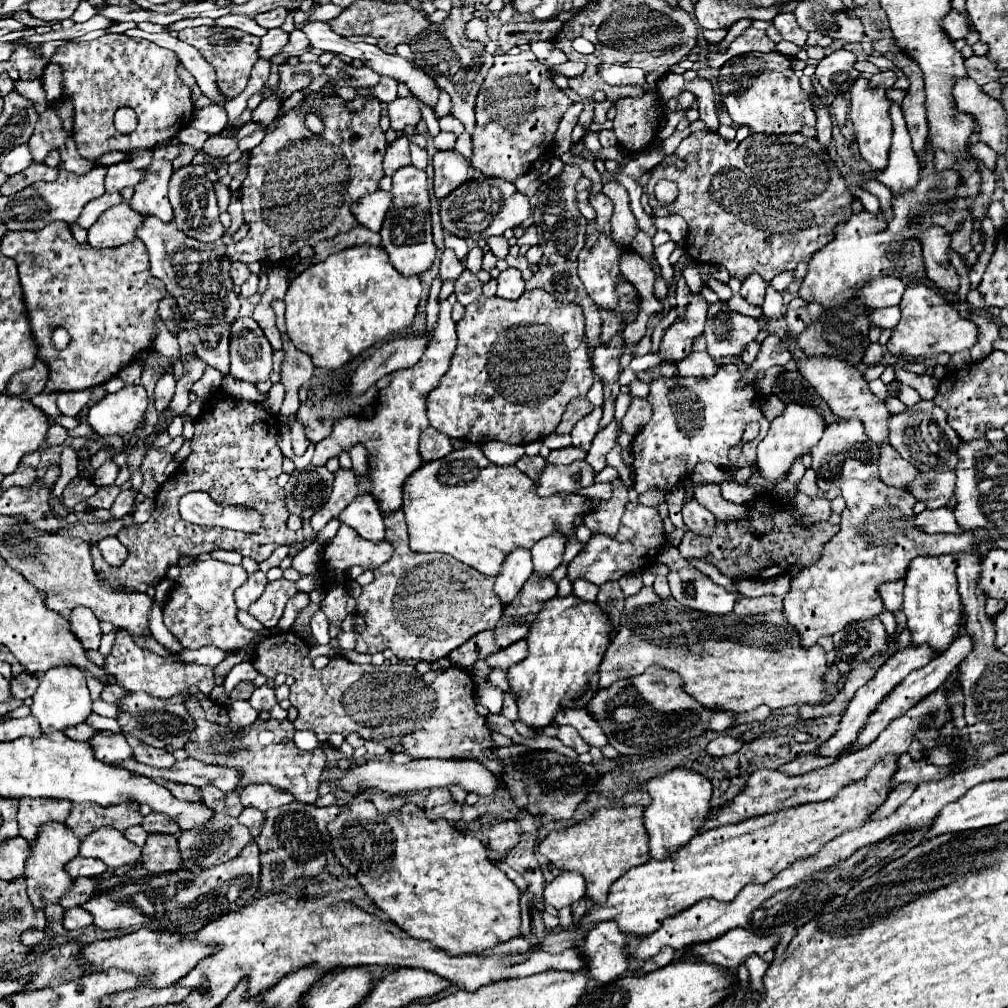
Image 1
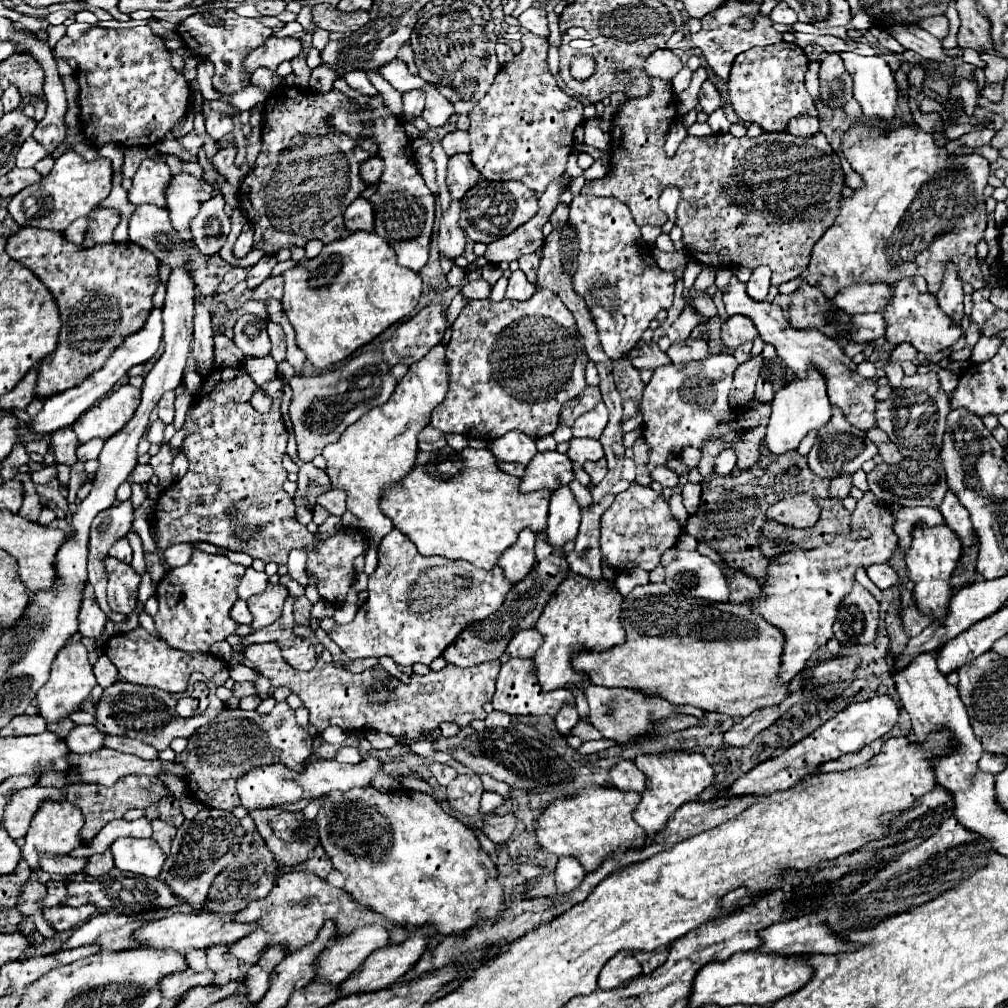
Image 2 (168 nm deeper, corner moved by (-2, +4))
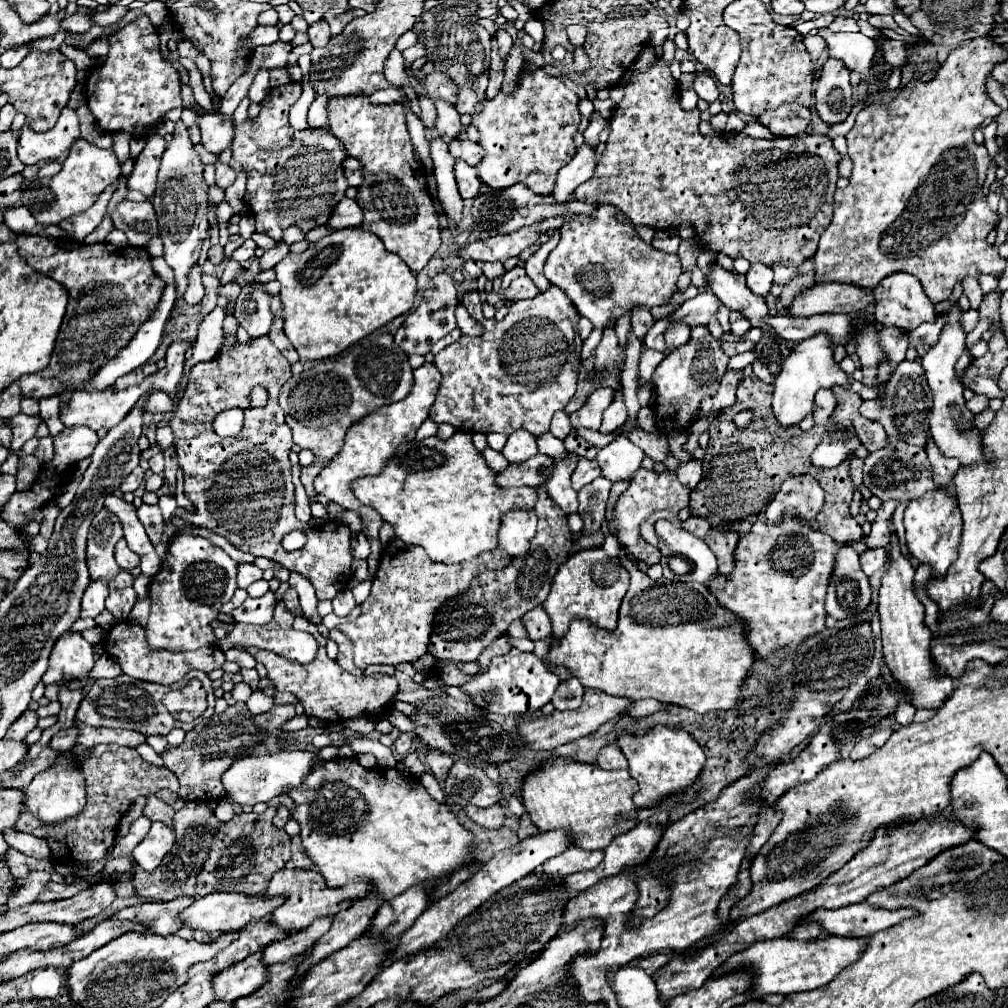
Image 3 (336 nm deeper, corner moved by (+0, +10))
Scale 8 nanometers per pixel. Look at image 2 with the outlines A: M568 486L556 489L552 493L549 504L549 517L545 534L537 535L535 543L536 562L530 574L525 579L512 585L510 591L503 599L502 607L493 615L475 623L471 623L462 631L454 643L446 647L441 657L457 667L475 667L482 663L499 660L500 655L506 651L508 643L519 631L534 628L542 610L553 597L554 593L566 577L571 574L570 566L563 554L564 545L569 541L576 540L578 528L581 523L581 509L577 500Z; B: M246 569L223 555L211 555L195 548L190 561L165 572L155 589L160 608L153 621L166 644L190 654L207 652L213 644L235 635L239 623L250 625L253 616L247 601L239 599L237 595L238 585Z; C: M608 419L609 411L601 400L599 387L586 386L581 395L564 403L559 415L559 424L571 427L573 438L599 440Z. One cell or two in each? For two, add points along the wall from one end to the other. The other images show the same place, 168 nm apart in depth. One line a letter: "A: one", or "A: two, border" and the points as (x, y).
A: two, border (545, 534), (546, 541), (549, 544), (556, 549), (561, 548)
B: two, border (238, 598), (229, 611), (229, 615), (238, 624)
C: two, border (601, 402), (584, 412), (571, 425), (571, 428)

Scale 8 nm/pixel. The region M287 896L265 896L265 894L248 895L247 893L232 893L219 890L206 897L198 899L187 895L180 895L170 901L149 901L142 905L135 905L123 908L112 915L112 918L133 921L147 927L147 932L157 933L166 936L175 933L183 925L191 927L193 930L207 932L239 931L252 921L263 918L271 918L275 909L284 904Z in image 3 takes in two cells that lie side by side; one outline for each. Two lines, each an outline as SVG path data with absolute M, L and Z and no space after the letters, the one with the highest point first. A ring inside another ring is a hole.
M219 890L201 899L195 898L194 904L182 911L181 918L184 925L191 927L193 930L201 930L207 932L220 932L222 934L227 931L239 931L252 921L263 918L271 918L275 909L284 904L287 896L265 896L265 894L248 895L247 893L232 893L229 891Z
M180 895L170 901L149 901L123 908L112 918L133 921L147 927L147 932L166 936L183 927L181 913L194 904L196 897Z

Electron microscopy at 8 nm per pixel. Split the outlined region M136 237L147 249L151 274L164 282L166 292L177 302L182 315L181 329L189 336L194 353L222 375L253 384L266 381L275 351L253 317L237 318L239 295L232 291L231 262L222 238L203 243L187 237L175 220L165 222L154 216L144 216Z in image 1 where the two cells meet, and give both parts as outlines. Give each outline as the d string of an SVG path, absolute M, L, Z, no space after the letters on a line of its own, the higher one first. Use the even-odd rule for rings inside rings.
M144 216L144 222L136 229L136 237L144 243L151 274L164 282L166 292L174 297L182 315L181 329L189 336L194 353L222 375L229 376L229 340L232 323L237 318L239 295L232 291L230 266L222 238L203 243L187 237L176 221L162 221L154 216Z
M253 317L236 318L229 340L229 376L250 383L266 381L272 371L274 350Z

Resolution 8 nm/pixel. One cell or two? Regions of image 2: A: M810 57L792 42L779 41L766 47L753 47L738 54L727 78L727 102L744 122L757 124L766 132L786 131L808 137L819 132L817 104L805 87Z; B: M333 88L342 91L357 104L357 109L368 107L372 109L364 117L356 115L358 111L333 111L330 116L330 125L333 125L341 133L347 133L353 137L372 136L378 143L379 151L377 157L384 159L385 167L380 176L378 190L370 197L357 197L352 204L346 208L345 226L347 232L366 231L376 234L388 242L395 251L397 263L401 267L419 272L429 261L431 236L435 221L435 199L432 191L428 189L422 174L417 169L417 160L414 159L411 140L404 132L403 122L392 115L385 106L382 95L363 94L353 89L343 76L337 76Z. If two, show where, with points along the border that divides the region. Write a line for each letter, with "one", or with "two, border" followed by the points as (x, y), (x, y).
A: two, border (816, 118), (809, 115), (798, 115), (787, 123), (785, 129)
B: two, border (369, 199), (374, 214), (373, 231)

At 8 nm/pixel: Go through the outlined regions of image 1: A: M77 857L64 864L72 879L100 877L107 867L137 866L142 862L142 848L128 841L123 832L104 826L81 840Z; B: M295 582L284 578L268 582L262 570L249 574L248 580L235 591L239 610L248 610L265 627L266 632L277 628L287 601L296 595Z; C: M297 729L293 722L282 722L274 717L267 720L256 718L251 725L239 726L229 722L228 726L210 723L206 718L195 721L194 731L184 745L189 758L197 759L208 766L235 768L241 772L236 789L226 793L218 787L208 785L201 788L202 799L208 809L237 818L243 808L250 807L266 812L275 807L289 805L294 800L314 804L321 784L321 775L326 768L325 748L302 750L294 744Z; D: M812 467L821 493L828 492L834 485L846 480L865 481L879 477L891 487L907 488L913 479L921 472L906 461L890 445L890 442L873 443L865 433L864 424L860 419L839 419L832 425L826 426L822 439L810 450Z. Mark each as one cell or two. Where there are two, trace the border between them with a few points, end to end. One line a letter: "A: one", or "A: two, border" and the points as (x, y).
A: two, border (79, 855), (99, 858), (107, 866)
B: two, border (268, 582), (261, 594), (248, 609)
C: two, border (295, 799), (285, 790), (272, 784), (251, 782), (239, 791), (239, 800), (243, 807)
D: two, border (879, 444), (878, 460), (878, 476)

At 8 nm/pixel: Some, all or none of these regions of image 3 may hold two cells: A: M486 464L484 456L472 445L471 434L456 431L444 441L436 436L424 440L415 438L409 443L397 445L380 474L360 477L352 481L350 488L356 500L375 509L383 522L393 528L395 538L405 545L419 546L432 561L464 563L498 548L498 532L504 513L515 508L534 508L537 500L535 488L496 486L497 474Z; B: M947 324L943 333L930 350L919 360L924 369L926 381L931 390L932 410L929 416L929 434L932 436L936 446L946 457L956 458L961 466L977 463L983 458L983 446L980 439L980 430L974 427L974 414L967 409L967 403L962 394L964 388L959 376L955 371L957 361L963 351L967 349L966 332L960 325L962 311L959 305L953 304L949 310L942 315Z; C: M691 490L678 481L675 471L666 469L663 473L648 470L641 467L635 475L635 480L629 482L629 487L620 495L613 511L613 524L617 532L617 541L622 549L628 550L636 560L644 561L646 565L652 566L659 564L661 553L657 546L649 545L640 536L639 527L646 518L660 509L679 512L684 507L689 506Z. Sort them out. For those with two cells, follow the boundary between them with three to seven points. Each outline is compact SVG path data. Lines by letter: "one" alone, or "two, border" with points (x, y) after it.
A: one
B: one
C: one

